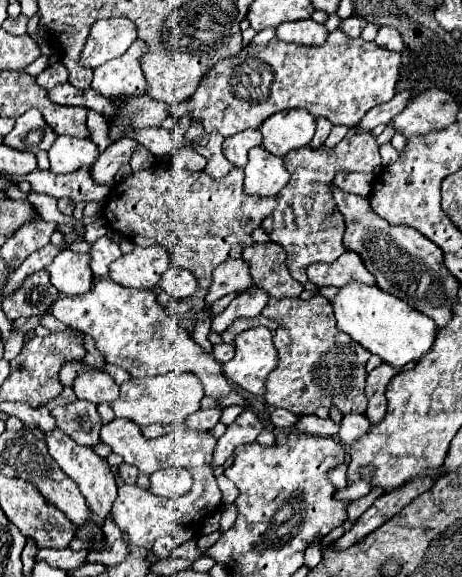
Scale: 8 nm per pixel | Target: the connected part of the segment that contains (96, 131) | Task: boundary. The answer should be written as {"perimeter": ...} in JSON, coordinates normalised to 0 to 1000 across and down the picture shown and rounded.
{"perimeter":[[[188,189],[188,220],[193,220],[197,241],[210,248],[210,255],[214,255],[219,262],[227,262],[227,258],[240,251],[240,244],[236,244],[236,237],[232,237],[232,213],[219,213],[214,196]]]}

